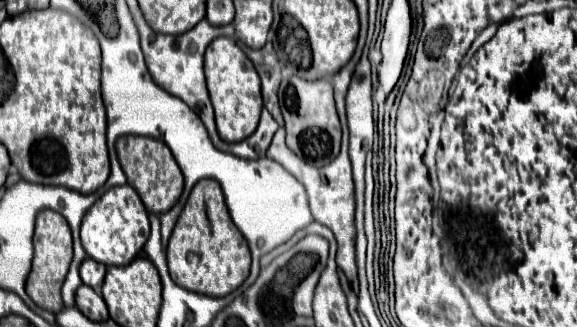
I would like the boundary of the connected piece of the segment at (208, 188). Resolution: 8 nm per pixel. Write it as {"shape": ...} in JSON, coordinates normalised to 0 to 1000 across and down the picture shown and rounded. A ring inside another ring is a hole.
{"shape":[[[357,544],[333,575],[298,703],[288,783],[298,856],[343,899],[392,905],[426,856],[433,832],[433,765],[423,722],[399,673],[385,575],[374,550]]]}

